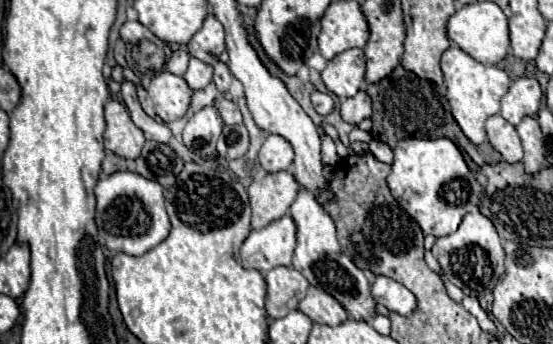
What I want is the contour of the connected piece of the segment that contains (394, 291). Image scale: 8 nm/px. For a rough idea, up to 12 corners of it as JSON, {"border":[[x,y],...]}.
{"border":[[375,276],[371,292],[387,310],[409,316],[415,296],[389,276]]}

